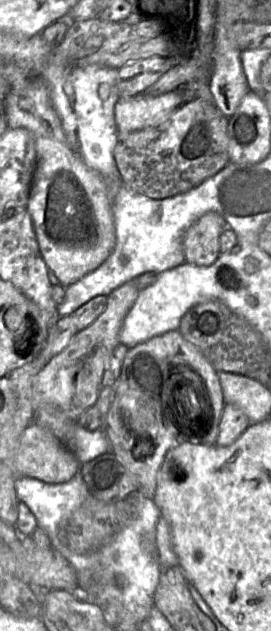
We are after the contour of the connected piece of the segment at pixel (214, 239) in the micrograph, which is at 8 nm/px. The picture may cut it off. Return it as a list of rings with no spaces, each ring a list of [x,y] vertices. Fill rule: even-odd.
[[[208,212],[193,222],[184,232],[182,243],[185,263],[208,266],[220,255],[220,236],[228,227],[216,212]]]

